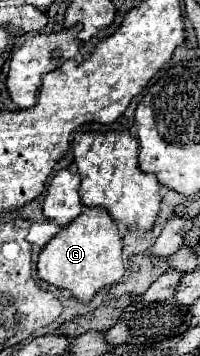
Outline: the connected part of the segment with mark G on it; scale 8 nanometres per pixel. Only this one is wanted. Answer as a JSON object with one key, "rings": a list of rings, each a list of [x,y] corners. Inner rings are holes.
{"rings":[[[83,208],[83,214],[65,226],[39,254],[37,276],[55,286],[69,290],[73,298],[87,304],[105,286],[121,280],[125,266],[121,260],[121,236],[117,224],[103,208]]]}

